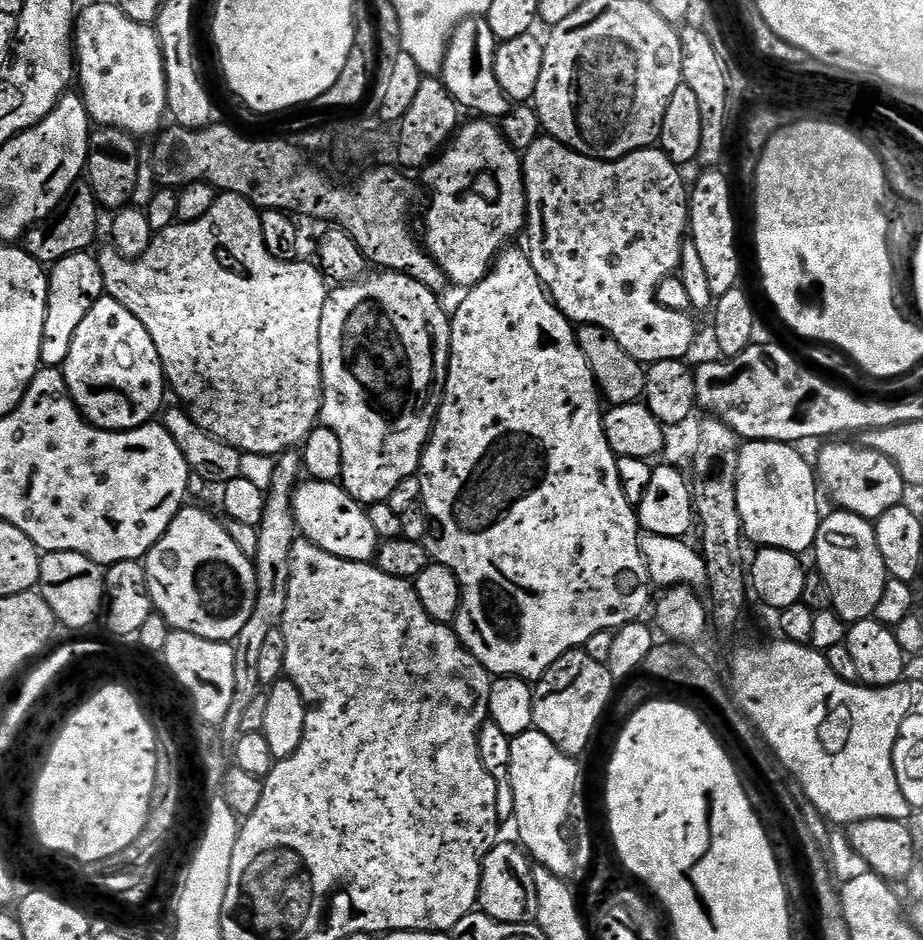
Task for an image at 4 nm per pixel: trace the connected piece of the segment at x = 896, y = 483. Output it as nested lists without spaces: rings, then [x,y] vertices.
[[[828,442],[824,449],[814,456],[814,471],[818,477],[821,489],[828,491],[828,496],[833,500],[837,509],[858,514],[863,520],[875,521],[886,510],[897,507],[904,496],[906,482],[894,466],[889,456],[878,454],[873,448],[856,444],[840,442],[835,448],[835,443]]]

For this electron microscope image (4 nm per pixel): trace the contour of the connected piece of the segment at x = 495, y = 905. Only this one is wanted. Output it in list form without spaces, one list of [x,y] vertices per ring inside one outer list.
[[[497,842],[486,854],[480,871],[479,911],[503,924],[534,924],[538,918],[538,890],[534,890],[534,864],[519,843]]]

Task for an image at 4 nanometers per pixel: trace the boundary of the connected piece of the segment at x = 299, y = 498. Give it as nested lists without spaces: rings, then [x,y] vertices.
[[[305,479],[292,494],[292,513],[299,535],[326,550],[326,554],[363,564],[375,561],[380,536],[374,534],[374,525],[370,523],[365,505],[345,492],[339,483]]]

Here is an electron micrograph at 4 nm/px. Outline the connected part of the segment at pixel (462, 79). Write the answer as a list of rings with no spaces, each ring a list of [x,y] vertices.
[[[472,17],[463,20],[455,28],[451,42],[446,50],[442,79],[446,90],[460,105],[461,109],[468,108],[480,118],[502,118],[510,111],[508,95],[498,86],[498,74],[494,74],[494,58],[498,41],[490,30],[489,22],[485,17]]]

